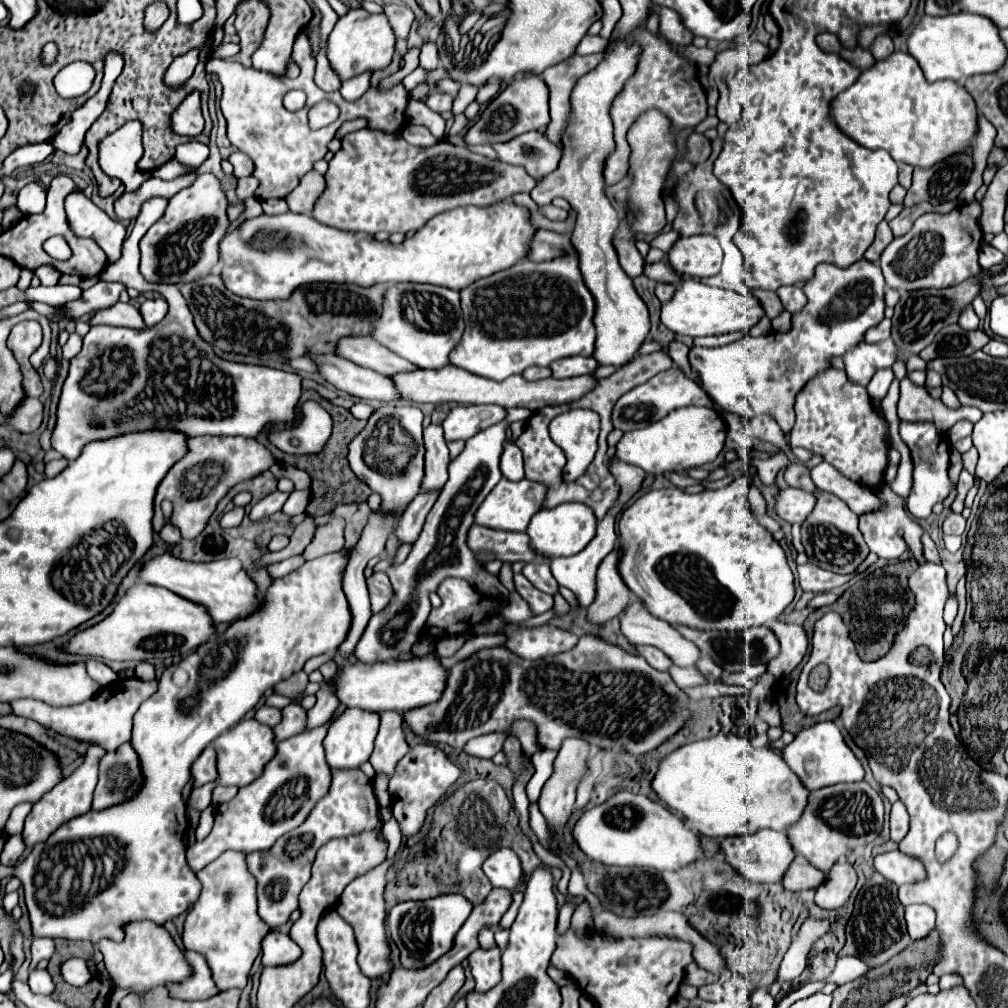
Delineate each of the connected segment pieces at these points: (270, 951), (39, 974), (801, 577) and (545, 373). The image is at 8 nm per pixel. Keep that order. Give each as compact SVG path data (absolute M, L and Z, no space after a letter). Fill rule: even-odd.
M270 930L262 938L262 966L292 964L300 956L298 944L280 930Z
M38 968L30 972L28 984L30 984L32 992L36 992L36 994L52 994L52 990L54 990L54 982L52 982L50 974L46 970L38 970Z
M804 564L804 566L798 566L798 584L804 592L828 592L828 590L834 590L842 584L846 584L848 580L852 578L852 574L848 576L840 576L840 574L834 574L834 572L828 572L828 570L822 570L814 564Z
M532 366L532 368L526 368L526 372L522 372L522 376L524 376L526 380L540 380L540 378L550 378L552 372L550 372L550 368Z

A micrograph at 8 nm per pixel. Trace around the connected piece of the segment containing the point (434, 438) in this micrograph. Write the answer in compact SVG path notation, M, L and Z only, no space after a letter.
M430 424L424 428L424 444L426 444L426 464L424 464L424 480L422 492L440 492L448 480L448 448L442 434L442 426Z

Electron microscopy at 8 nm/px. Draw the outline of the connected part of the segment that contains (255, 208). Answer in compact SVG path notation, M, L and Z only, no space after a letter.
M246 198L244 200L244 212L240 214L240 218L236 218L232 224L230 224L230 228L226 230L226 234L230 234L236 226L240 226L244 220L248 220L248 218L256 218L256 216L260 216L262 214L262 208L260 208L260 202L256 200L256 198Z

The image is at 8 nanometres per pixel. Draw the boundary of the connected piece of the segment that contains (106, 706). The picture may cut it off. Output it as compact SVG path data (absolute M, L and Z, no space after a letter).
M120 678L118 682L102 688L94 698L82 702L82 704L74 704L74 706L66 706L66 708L54 708L48 706L40 700L14 700L10 702L12 710L16 716L24 716L24 718L32 718L38 724L42 724L44 728L74 738L78 742L88 742L88 744L98 744L102 746L106 752L116 750L120 744L130 740L130 730L132 730L132 716L138 710L138 706L150 698L154 692L158 690L158 680L138 680L138 678Z

